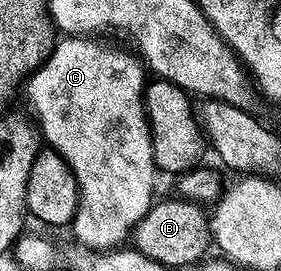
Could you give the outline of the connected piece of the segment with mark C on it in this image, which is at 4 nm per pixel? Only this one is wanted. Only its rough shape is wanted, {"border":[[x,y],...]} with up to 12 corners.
{"border":[[68,35],[25,84],[79,187],[74,239],[118,249],[157,169],[145,65]]}

